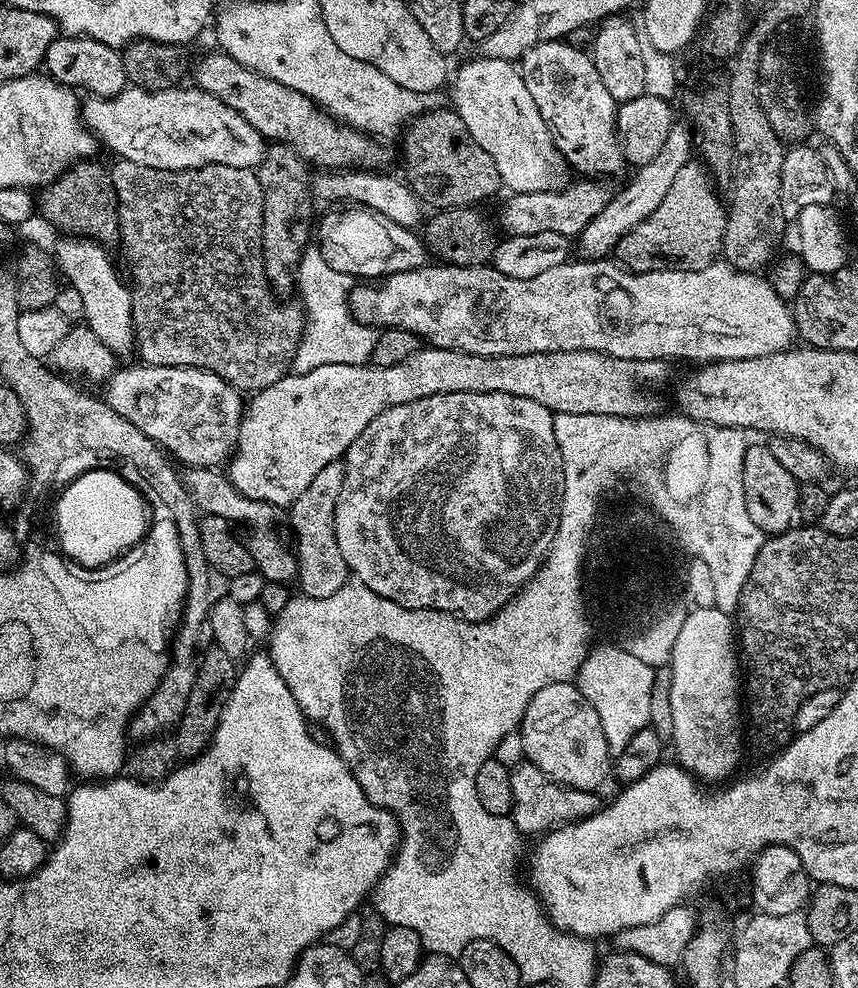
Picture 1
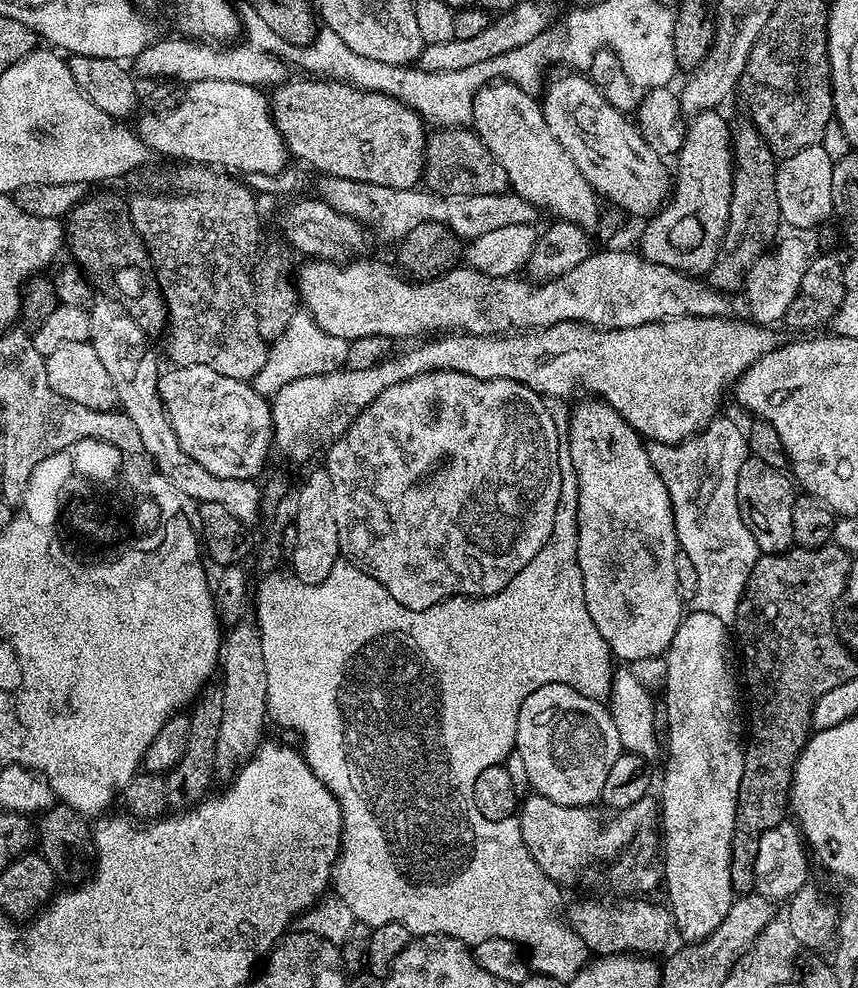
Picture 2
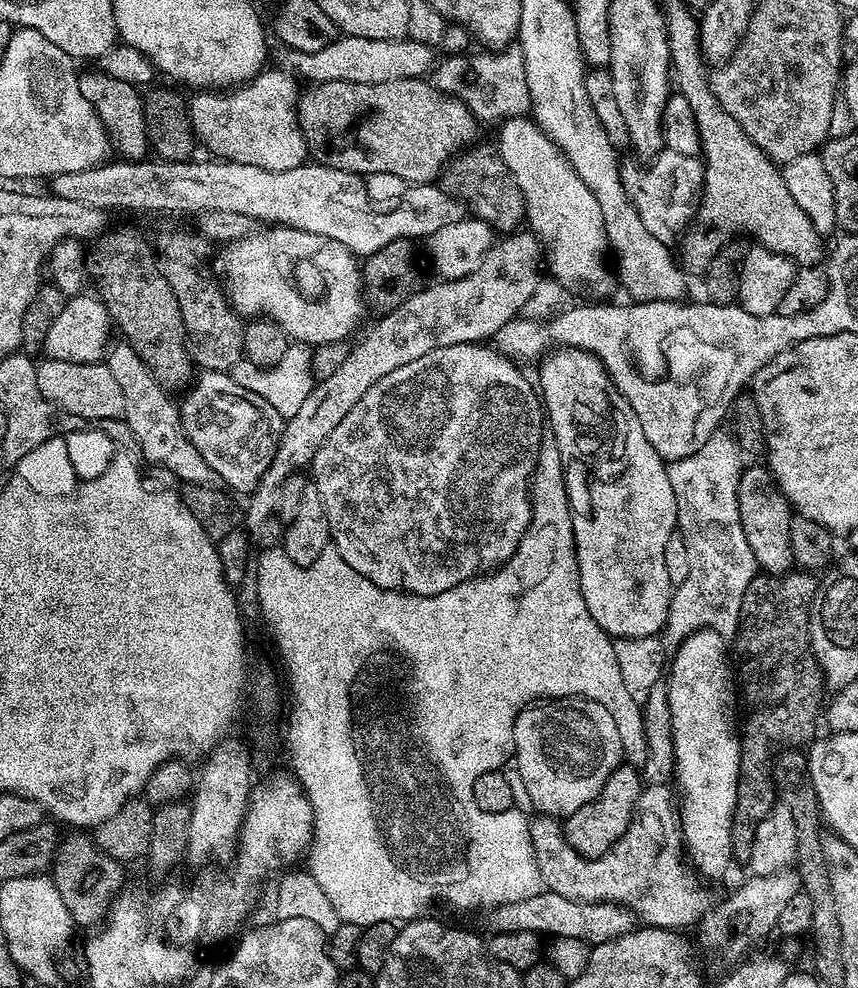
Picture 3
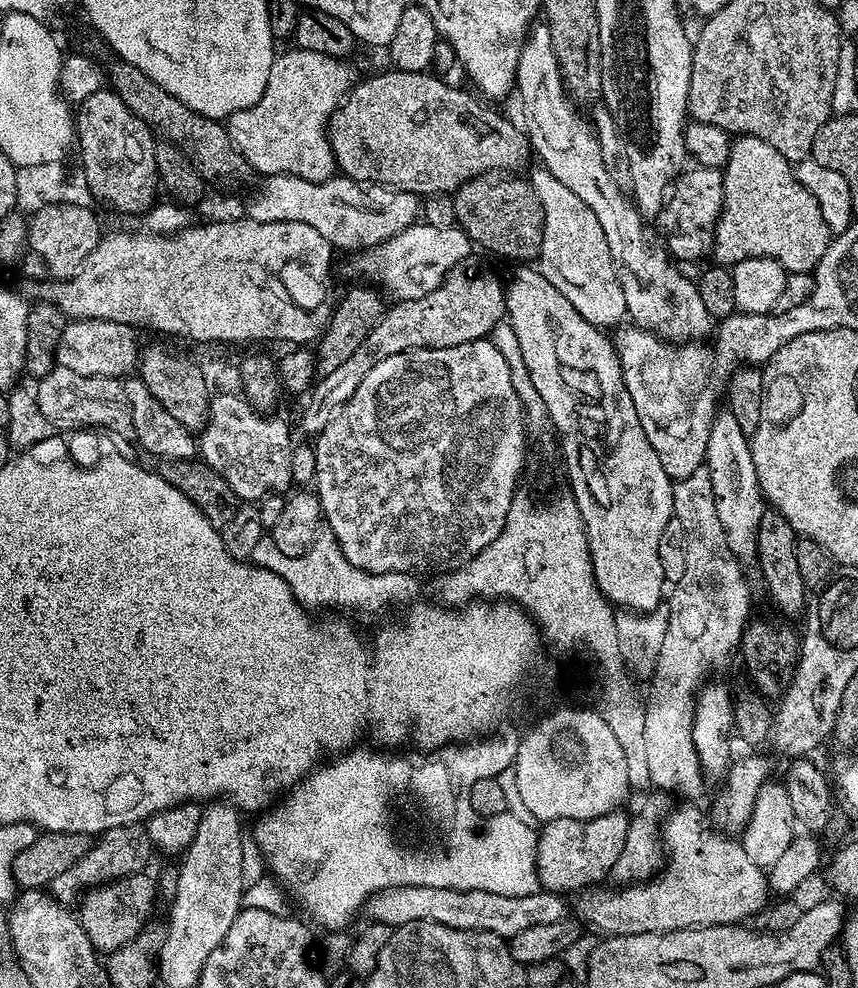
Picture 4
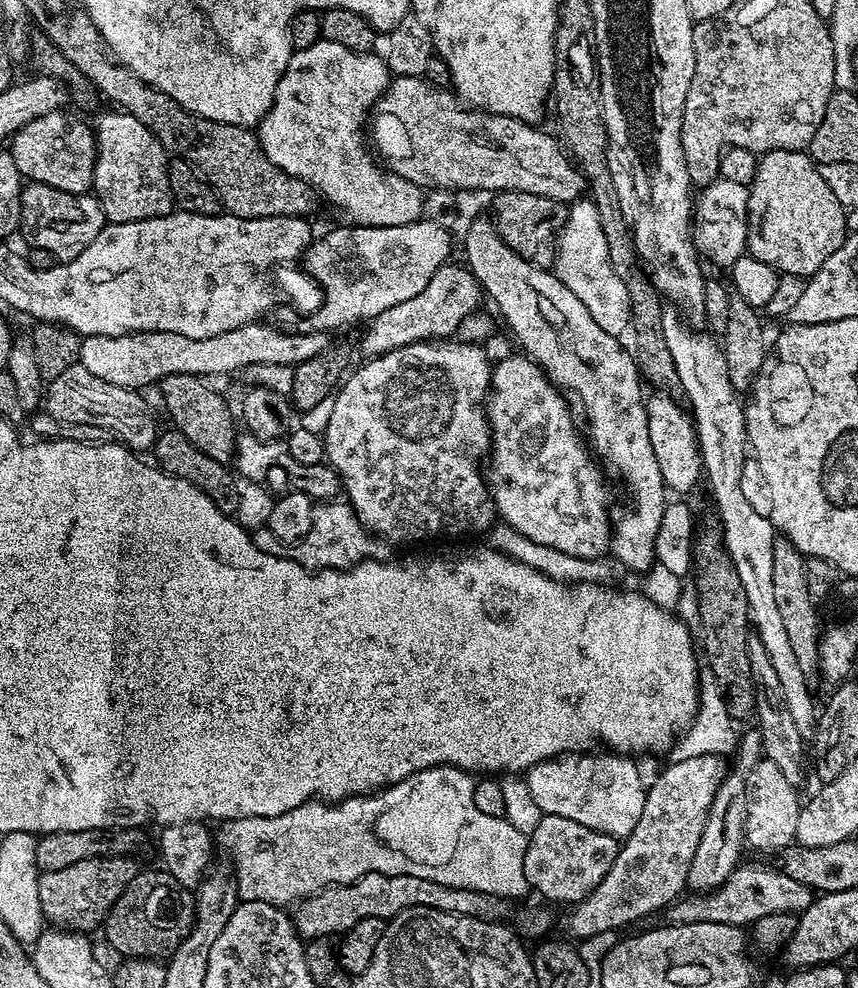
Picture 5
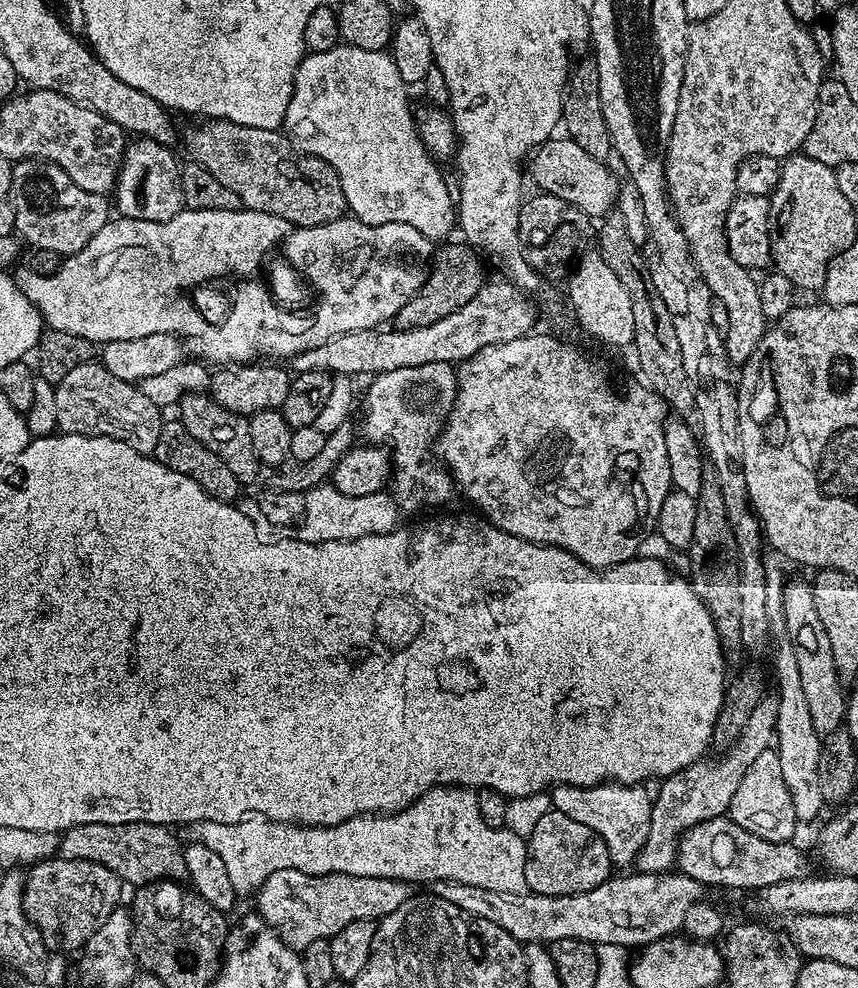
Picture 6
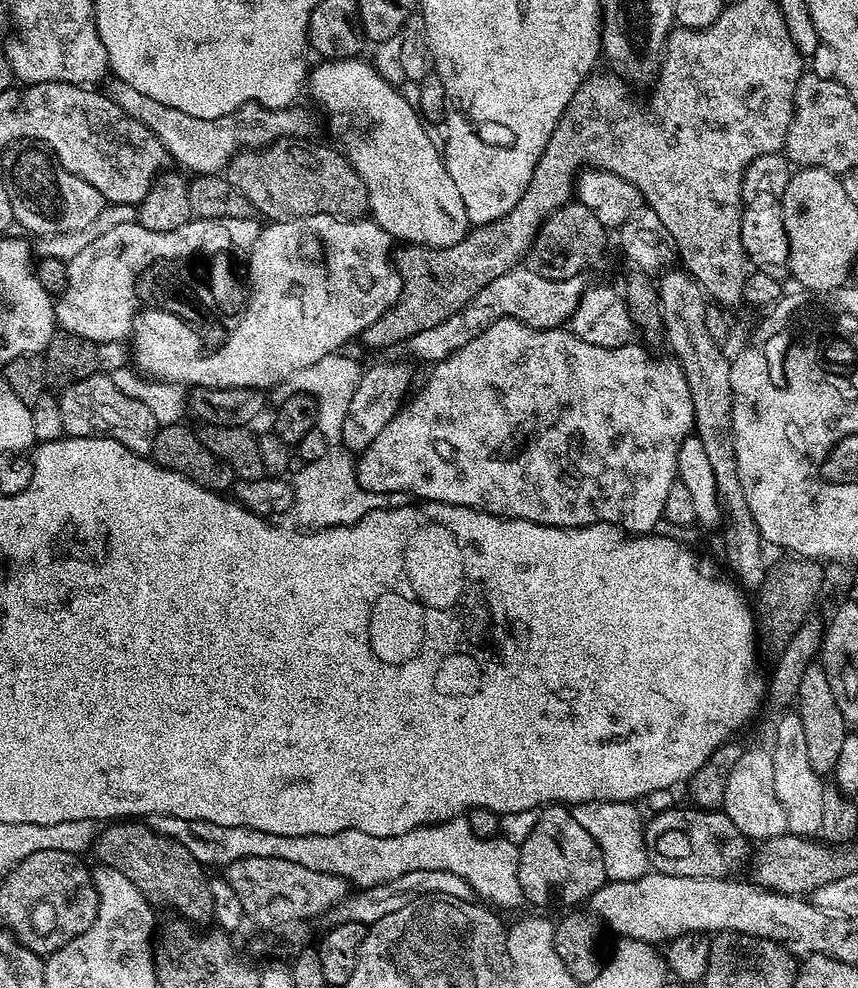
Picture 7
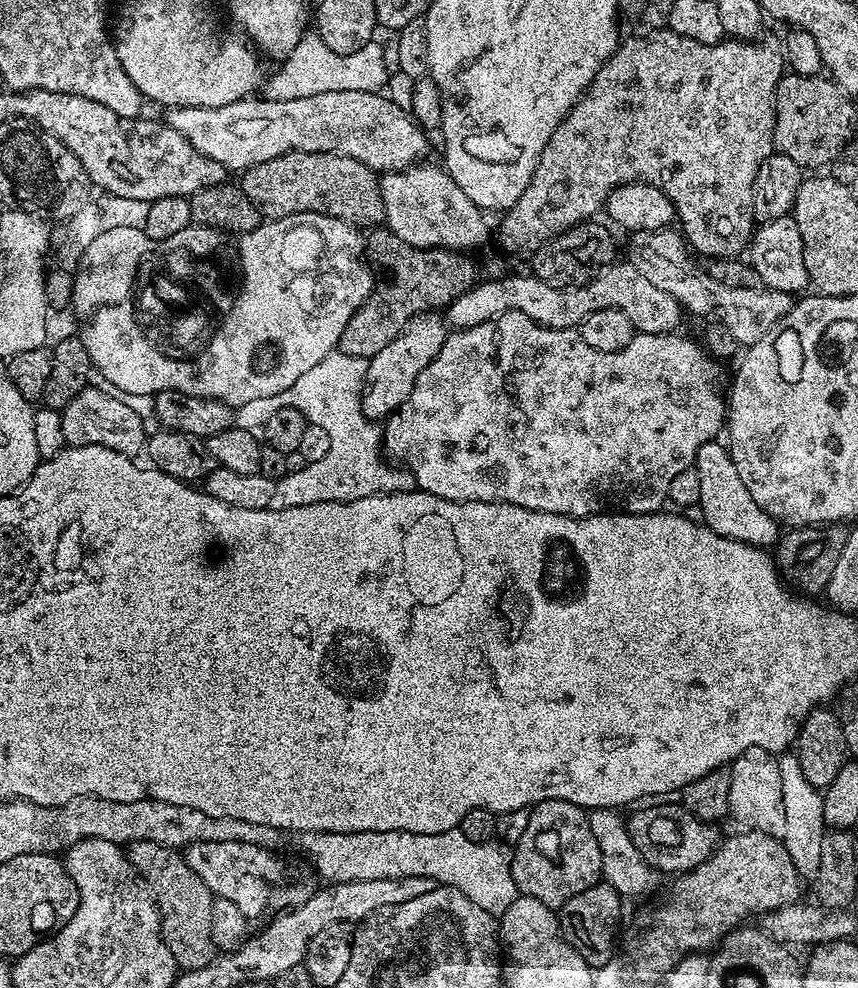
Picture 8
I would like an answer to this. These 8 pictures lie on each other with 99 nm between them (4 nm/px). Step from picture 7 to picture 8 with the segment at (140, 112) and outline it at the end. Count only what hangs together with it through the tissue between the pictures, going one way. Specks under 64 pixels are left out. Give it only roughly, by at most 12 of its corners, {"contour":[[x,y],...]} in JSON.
{"contour":[[380,92],[168,108],[232,174],[287,152],[383,174],[429,137]]}

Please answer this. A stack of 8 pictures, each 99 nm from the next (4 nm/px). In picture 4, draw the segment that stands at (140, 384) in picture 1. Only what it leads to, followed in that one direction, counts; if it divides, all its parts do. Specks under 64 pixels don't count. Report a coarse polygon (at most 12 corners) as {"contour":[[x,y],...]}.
{"contour":[[216,394],[198,452],[244,502],[293,487],[276,414]]}

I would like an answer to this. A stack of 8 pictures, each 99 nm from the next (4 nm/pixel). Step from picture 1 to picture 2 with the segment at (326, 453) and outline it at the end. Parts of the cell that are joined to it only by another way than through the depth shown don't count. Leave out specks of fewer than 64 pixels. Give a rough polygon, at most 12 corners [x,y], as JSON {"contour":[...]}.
{"contour":[[677,316],[446,334],[271,399],[290,459],[384,390],[450,370],[581,388],[675,446],[777,347],[771,327]]}

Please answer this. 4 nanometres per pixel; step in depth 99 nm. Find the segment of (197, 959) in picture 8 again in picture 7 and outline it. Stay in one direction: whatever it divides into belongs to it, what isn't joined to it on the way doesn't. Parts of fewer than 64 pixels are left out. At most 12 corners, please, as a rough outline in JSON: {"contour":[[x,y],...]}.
{"contour":[[151,823],[101,827],[95,852],[149,904],[212,920],[205,865]]}

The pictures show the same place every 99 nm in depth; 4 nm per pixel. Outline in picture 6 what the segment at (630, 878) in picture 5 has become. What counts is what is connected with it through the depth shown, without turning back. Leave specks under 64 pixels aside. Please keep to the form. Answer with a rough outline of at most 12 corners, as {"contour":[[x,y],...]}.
{"contour":[[761,695],[713,764],[663,781],[639,871],[671,873],[680,837],[727,813],[773,747],[780,697]]}

